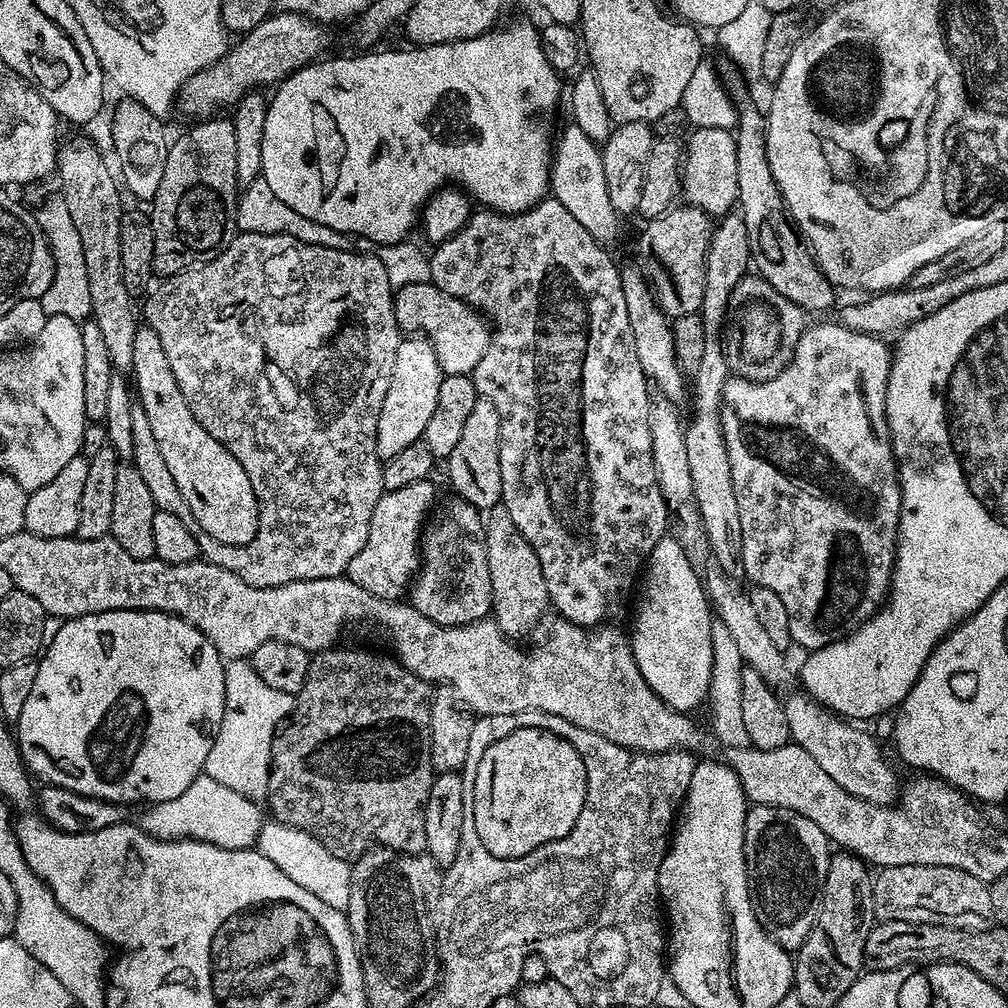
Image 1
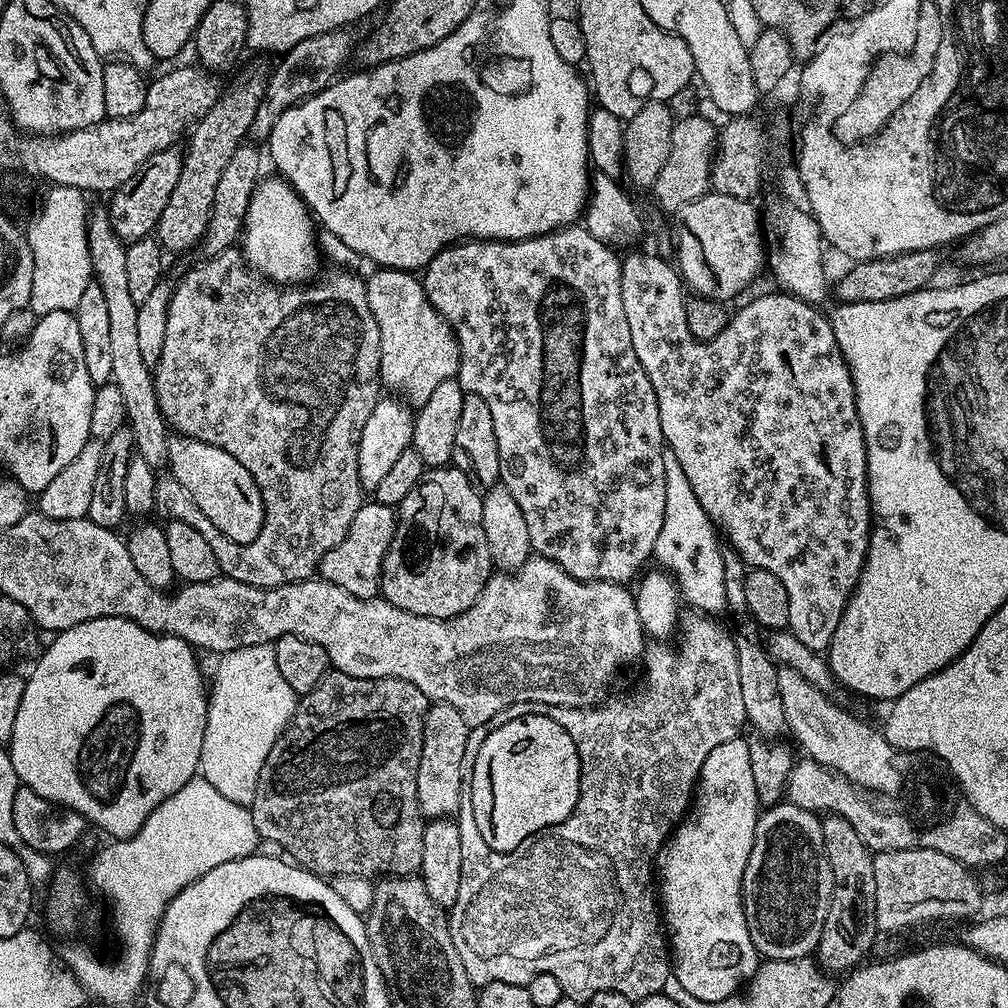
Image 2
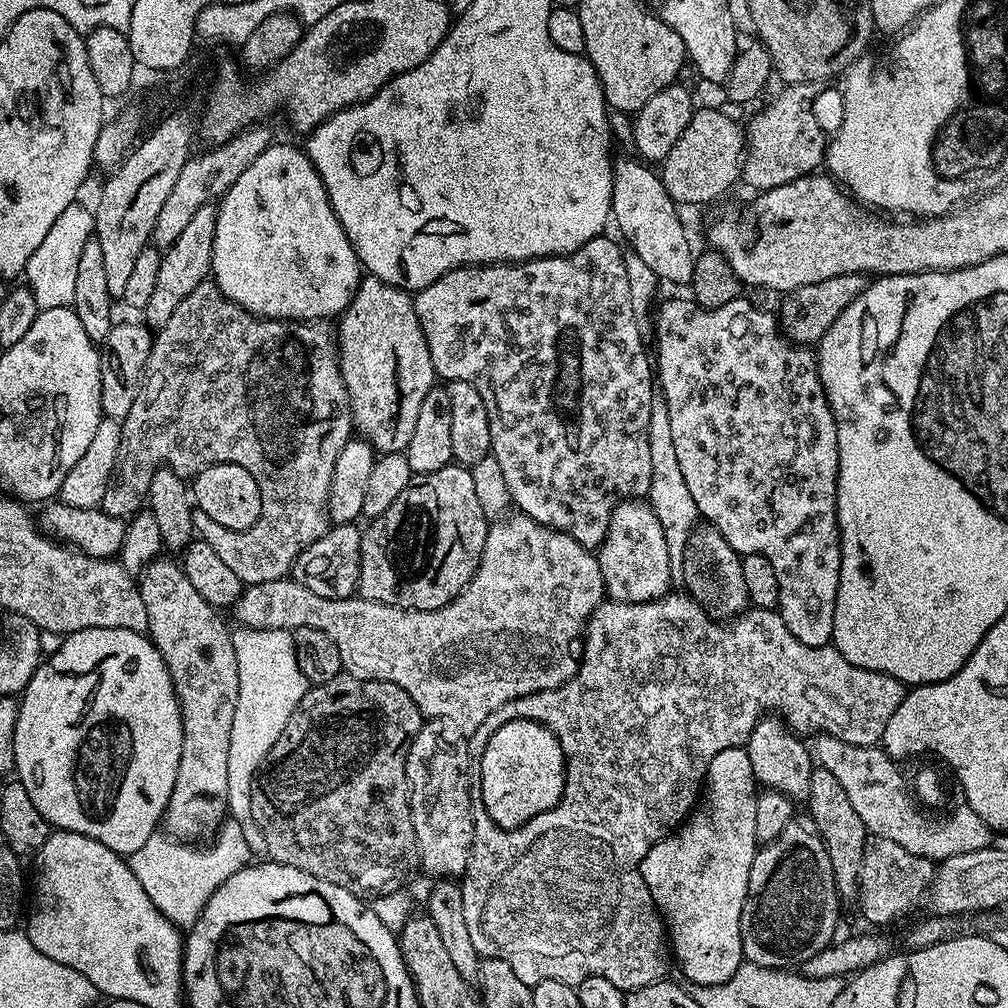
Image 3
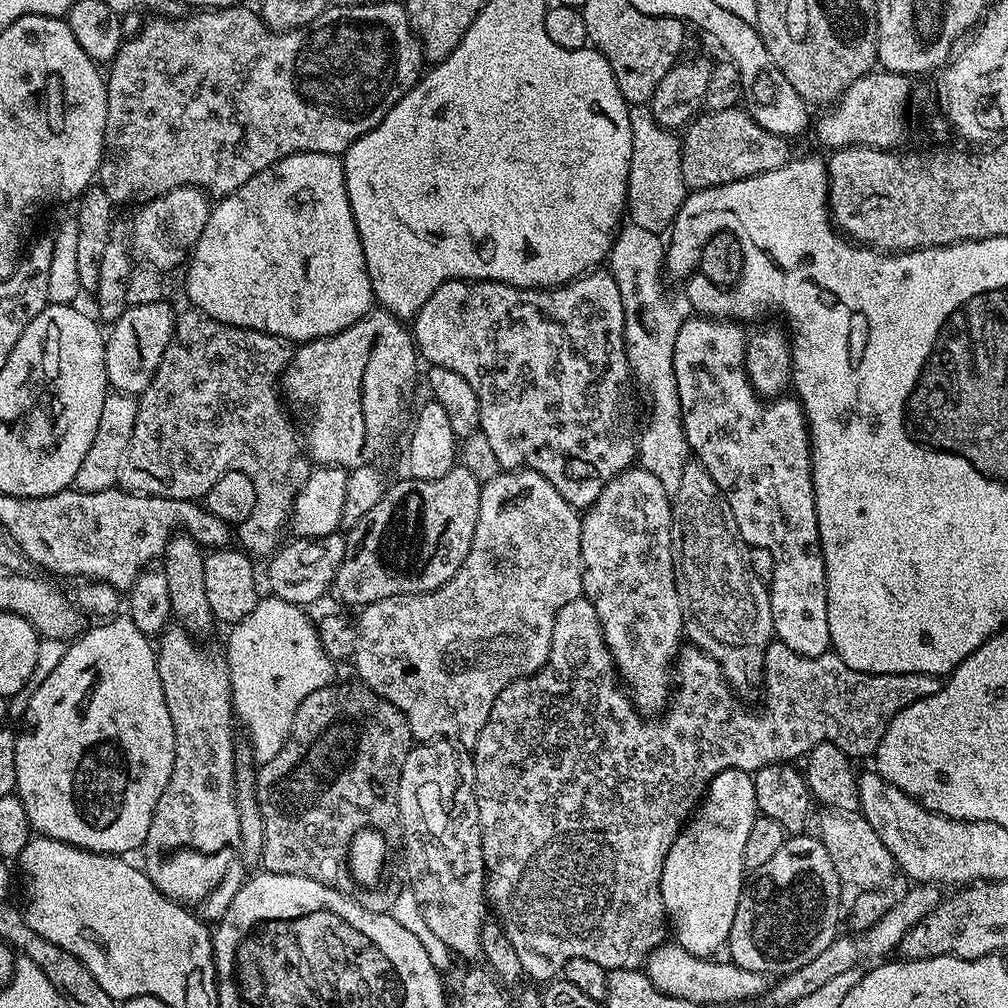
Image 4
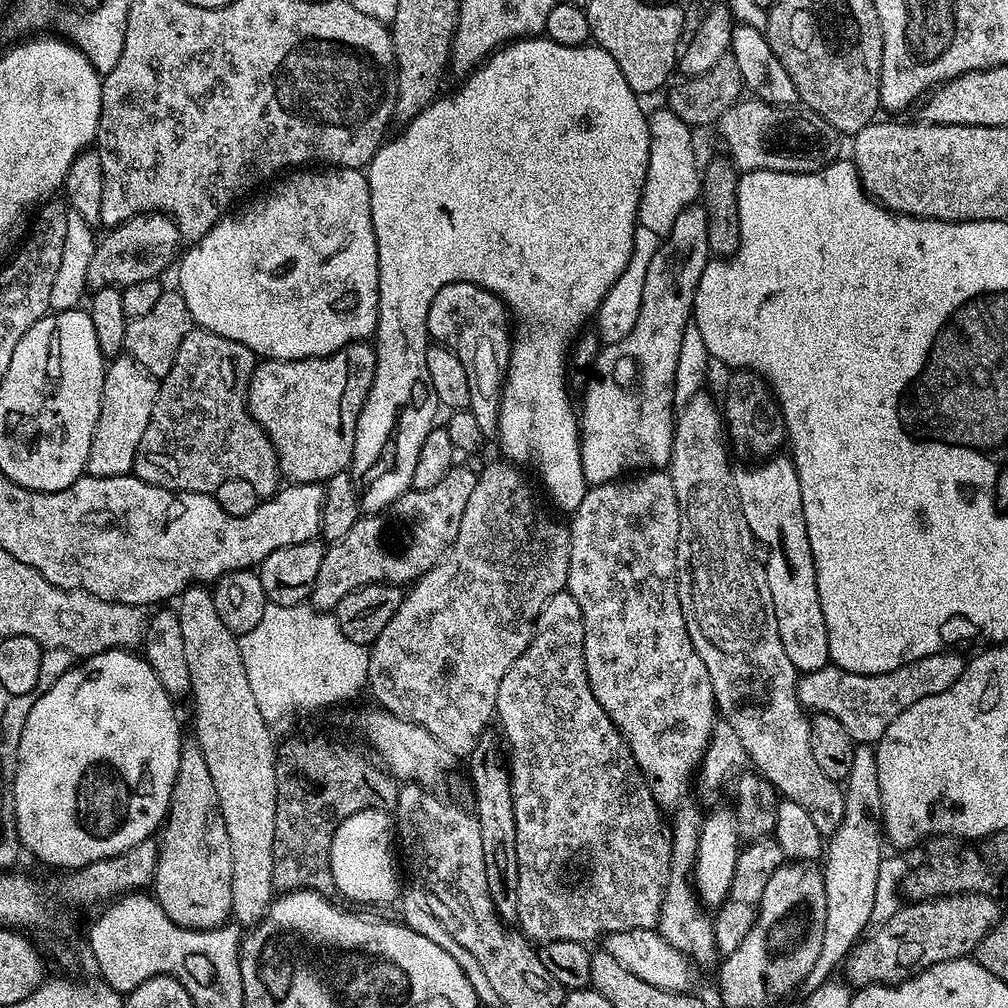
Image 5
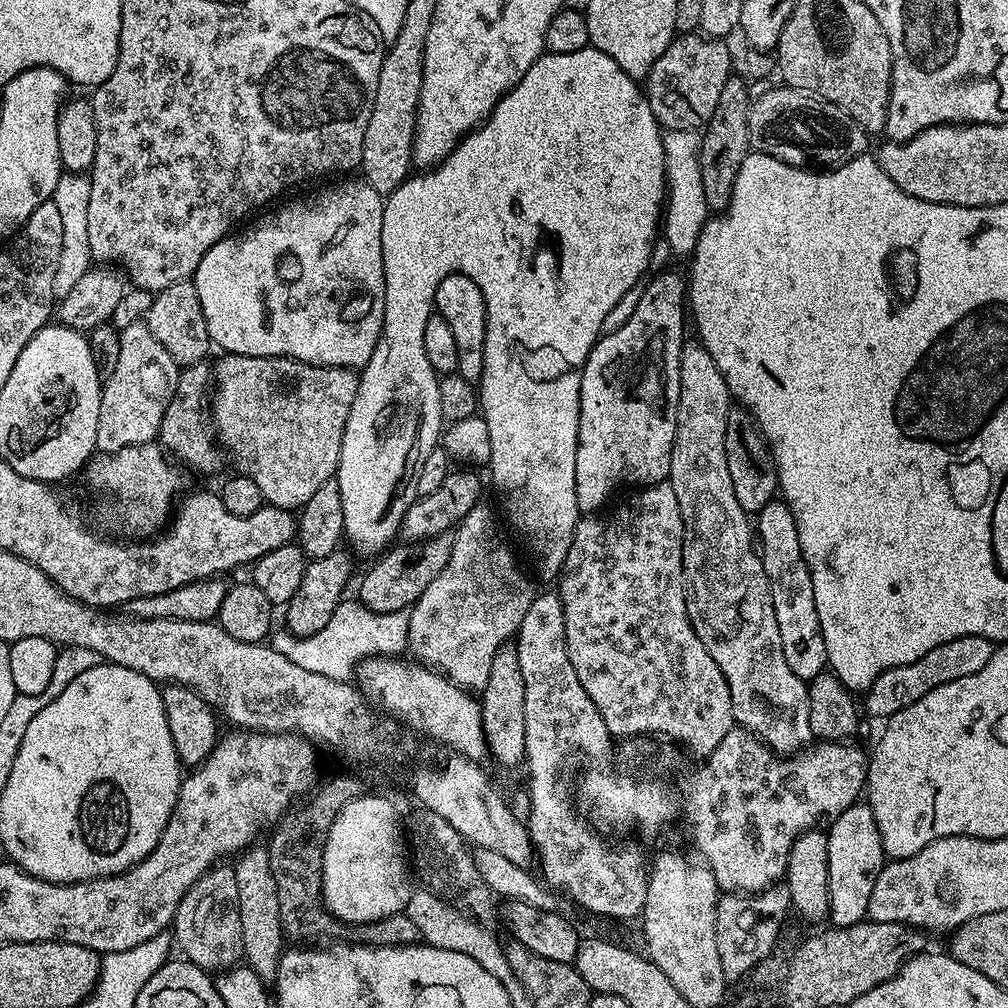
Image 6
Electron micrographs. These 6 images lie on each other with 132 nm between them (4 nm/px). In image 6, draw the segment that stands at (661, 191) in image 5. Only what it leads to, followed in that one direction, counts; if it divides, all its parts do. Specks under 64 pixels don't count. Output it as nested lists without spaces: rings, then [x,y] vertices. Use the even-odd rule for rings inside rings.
[[[666,130],[663,133],[663,158],[666,183],[665,207],[662,214],[662,234],[675,256],[691,257],[696,251],[697,240],[710,213],[706,206],[699,173],[698,154],[701,146],[698,130]]]

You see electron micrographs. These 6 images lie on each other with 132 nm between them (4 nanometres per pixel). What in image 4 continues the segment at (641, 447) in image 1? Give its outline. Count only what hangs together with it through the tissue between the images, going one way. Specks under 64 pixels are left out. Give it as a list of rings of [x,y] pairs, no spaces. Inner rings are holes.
[[[593,270],[562,284],[558,288],[515,288],[493,280],[447,280],[418,310],[411,321],[410,331],[416,341],[419,355],[424,356],[433,368],[454,370],[454,374],[462,374],[466,382],[478,394],[478,414],[480,415],[480,431],[486,434],[490,447],[494,450],[494,458],[498,458],[501,469],[515,470],[529,468],[542,474],[577,510],[587,510],[602,494],[604,487],[618,474],[633,467],[638,460],[638,424],[632,421],[632,404],[628,401],[628,380],[633,379],[632,368],[627,362],[627,350],[623,336],[623,308],[621,291],[608,270]]]

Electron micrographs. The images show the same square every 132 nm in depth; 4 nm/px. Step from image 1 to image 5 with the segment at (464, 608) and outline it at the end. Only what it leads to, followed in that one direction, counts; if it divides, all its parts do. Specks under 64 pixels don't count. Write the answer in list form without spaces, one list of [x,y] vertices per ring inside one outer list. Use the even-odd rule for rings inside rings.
[[[454,466],[438,486],[430,490],[409,490],[403,492],[395,502],[383,512],[361,515],[358,522],[336,544],[328,544],[322,560],[322,570],[318,570],[318,582],[310,597],[311,607],[317,612],[331,613],[354,590],[367,584],[394,584],[408,586],[425,576],[434,565],[443,560],[458,538],[458,526],[462,526],[462,513],[466,511],[466,502],[476,485],[477,473],[468,468]]]

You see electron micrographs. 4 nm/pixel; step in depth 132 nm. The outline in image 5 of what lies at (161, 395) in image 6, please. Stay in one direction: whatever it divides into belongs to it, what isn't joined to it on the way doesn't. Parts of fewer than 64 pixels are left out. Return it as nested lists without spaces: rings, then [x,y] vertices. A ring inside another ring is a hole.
[[[121,354],[105,367],[100,413],[94,426],[94,438],[90,442],[87,475],[127,476],[133,471],[138,442],[145,440],[150,432],[150,414],[157,395],[157,377],[131,356]]]

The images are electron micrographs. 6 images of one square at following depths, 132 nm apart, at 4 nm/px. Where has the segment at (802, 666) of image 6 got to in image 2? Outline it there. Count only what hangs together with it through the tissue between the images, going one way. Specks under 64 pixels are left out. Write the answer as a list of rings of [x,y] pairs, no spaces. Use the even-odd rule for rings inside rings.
[[[632,250],[623,257],[620,265],[622,306],[626,306],[626,322],[630,322],[630,342],[634,342],[634,354],[638,354],[638,362],[642,362],[646,378],[650,378],[650,386],[654,386],[654,394],[658,398],[658,418],[662,422],[667,451],[673,452],[678,458],[686,478],[690,478],[690,486],[694,486],[694,494],[698,494],[698,502],[702,502],[702,510],[706,510],[706,514],[726,540],[728,535],[727,543],[736,549],[745,565],[749,569],[761,568],[778,576],[789,598],[788,628],[798,638],[798,642],[823,653],[832,640],[834,630],[838,630],[838,622],[846,610],[848,599],[852,597],[852,589],[860,581],[873,521],[872,504],[868,500],[866,442],[856,409],[854,382],[842,350],[834,338],[831,319],[825,313],[823,316],[816,309],[819,307],[813,306],[809,301],[789,296],[783,290],[775,290],[776,292],[768,292],[765,296],[756,296],[737,312],[733,311],[722,334],[718,334],[713,340],[695,340],[690,334],[690,326],[686,326],[685,285],[679,271],[669,261],[668,264],[660,256]]]

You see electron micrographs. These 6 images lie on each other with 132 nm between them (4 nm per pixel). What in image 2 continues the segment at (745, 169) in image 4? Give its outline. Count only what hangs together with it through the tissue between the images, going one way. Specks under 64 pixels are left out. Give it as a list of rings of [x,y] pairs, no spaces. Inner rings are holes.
[[[703,114],[676,121],[670,134],[670,158],[666,158],[666,166],[662,166],[662,174],[658,174],[658,182],[654,182],[651,195],[656,195],[656,204],[662,211],[675,214],[686,202],[694,202],[710,191],[712,183],[712,162],[718,147],[718,128],[712,125]]]

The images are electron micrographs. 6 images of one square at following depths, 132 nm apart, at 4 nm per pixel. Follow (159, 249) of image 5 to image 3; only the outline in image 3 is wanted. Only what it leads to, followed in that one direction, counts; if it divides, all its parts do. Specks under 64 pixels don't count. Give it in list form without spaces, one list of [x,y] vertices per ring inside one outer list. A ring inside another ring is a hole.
[[[264,122],[254,124],[227,143],[209,147],[209,152],[197,151],[188,157],[186,166],[182,166],[182,174],[178,174],[178,182],[174,182],[174,190],[170,190],[162,210],[158,213],[158,222],[154,222],[151,243],[155,247],[163,250],[178,242],[182,230],[189,225],[190,218],[194,218],[194,214],[198,214],[204,204],[219,201],[226,194],[226,190],[234,186],[238,174],[245,172],[246,166],[250,166],[250,162],[254,162],[254,158],[258,158],[262,150],[273,144],[274,136],[268,126]]]

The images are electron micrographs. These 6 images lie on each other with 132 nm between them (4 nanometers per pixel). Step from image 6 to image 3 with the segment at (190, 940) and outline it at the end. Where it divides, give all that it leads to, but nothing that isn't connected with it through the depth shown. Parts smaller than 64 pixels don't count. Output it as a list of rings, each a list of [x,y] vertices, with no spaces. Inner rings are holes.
[[[157,558],[150,561],[138,577],[138,587],[142,594],[142,602],[146,606],[146,618],[148,619],[147,635],[152,641],[152,645],[158,650],[158,654],[162,654],[162,658],[166,662],[166,670],[170,670],[170,678],[176,691],[176,697],[180,699],[182,730],[184,731],[184,737],[182,738],[182,758],[178,766],[178,778],[174,778],[174,790],[170,794],[168,808],[164,811],[162,828],[167,835],[181,842],[196,842],[199,841],[199,836],[206,835],[208,831],[211,833],[213,830],[219,829],[220,825],[226,819],[228,810],[228,799],[226,798],[226,765],[228,759],[230,759],[230,730],[234,726],[234,710],[238,706],[238,658],[234,658],[232,632],[230,628],[224,625],[224,620],[220,617],[223,615],[214,606],[210,606],[210,602],[206,602],[206,598],[202,598],[202,594],[198,594],[198,590],[194,590],[194,585],[190,583],[190,578],[186,578],[183,567],[177,561],[175,564],[172,560],[164,559]]]

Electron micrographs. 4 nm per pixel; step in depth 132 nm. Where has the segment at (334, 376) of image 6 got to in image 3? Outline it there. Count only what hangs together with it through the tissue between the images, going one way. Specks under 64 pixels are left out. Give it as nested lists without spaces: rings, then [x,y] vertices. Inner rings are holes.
[[[368,274],[361,279],[354,298],[338,323],[340,373],[346,382],[355,431],[377,453],[404,452],[414,434],[418,409],[438,380],[434,362],[430,360],[430,346],[426,346],[426,334],[422,334],[422,326],[418,322],[415,299],[405,289],[390,286]]]

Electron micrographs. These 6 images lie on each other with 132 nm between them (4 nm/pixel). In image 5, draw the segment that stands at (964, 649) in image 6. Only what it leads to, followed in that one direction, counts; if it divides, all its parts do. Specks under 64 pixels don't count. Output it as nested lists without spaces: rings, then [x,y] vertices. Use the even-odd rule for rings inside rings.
[[[956,650],[930,654],[926,658],[918,658],[918,662],[898,666],[898,670],[865,676],[829,666],[803,673],[796,681],[796,693],[800,705],[809,713],[829,712],[838,718],[846,734],[850,734],[856,744],[875,745],[882,734],[886,734],[886,726],[890,726],[902,710],[910,710],[914,702],[922,702],[922,698],[930,698],[930,694],[942,694],[942,690],[958,682],[966,663],[960,654]]]

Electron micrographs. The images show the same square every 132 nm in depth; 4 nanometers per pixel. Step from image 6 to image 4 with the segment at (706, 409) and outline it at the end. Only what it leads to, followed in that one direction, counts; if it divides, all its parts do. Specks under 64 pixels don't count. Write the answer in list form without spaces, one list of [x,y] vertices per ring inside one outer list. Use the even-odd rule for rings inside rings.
[[[689,462],[682,470],[682,482],[678,482],[678,490],[672,496],[672,565],[684,611],[684,636],[720,664],[724,680],[737,696],[749,698],[755,692],[757,695],[764,682],[764,655],[774,640],[770,588],[748,564],[730,506],[714,478],[699,462]],[[830,808],[821,813],[818,838],[822,846],[826,846],[830,862],[834,862],[834,870],[841,885],[848,887],[849,884],[852,890],[885,887],[897,871],[896,860],[890,854],[890,850],[882,846],[882,838],[874,834],[870,822],[866,822],[866,818],[861,816],[859,811],[843,812],[837,808]]]

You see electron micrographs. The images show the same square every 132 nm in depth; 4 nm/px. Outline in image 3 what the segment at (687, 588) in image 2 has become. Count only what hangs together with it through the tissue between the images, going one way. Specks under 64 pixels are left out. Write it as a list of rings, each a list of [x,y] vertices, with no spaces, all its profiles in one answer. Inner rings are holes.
[[[663,398],[653,399],[650,410],[650,490],[646,497],[652,505],[658,523],[662,526],[662,534],[666,534],[666,546],[673,566],[684,559],[684,550],[692,529],[698,523],[698,513],[694,506],[694,497],[686,487],[686,477],[682,474],[682,466],[678,466],[678,454],[674,450],[674,441],[670,434],[670,414],[666,410]]]

